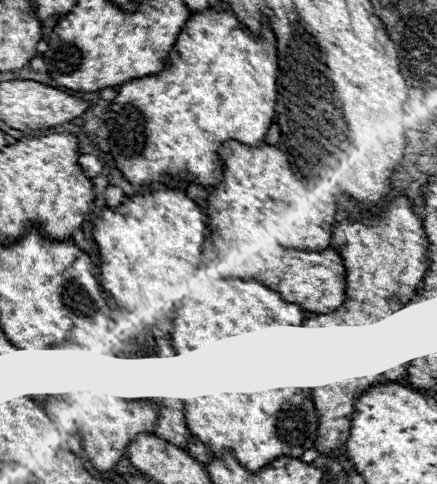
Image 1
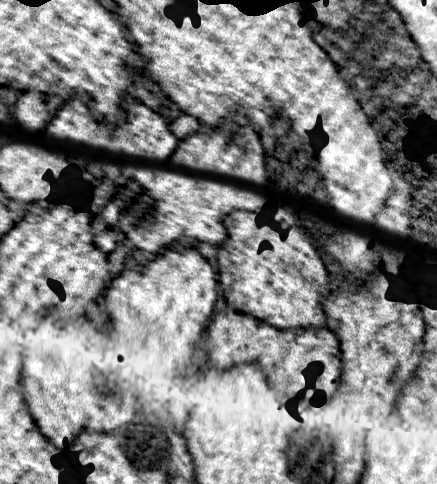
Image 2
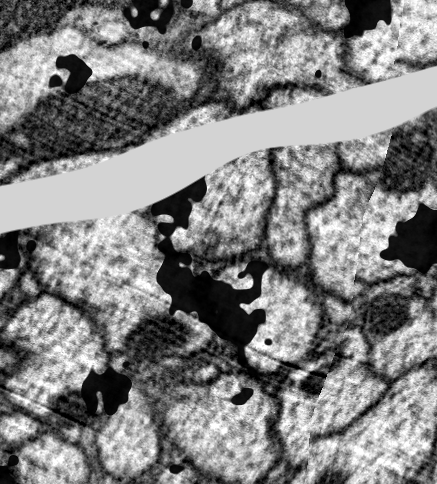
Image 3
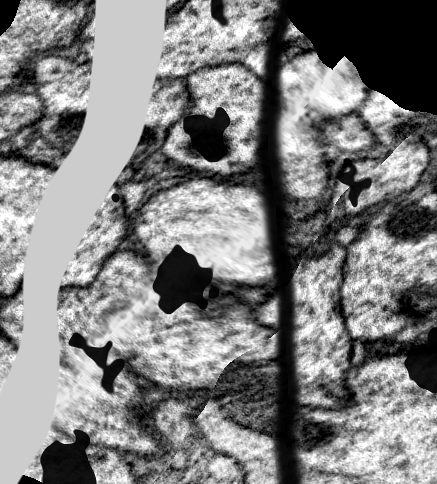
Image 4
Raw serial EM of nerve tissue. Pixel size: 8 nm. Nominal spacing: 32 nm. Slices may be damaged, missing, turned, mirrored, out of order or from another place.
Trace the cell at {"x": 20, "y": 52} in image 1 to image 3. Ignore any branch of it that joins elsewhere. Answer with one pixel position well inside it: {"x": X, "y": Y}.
{"x": 53, "y": 473}

